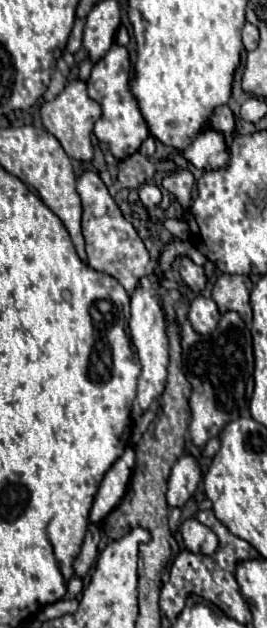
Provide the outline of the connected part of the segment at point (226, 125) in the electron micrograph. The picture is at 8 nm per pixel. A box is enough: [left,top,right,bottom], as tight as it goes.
[211,106,235,134]

